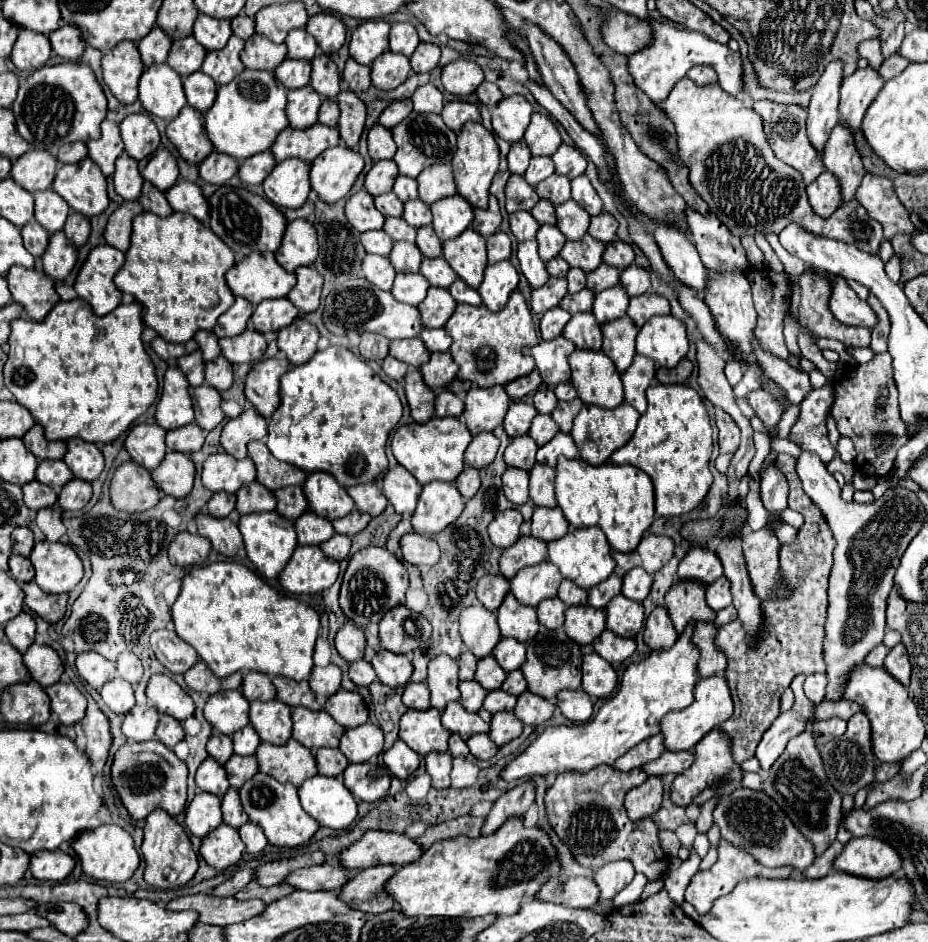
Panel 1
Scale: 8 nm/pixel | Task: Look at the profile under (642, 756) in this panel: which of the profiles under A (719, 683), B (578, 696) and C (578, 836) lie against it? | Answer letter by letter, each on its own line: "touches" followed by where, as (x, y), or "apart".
A: touches (663, 740)
B: apart
C: touches (626, 770)

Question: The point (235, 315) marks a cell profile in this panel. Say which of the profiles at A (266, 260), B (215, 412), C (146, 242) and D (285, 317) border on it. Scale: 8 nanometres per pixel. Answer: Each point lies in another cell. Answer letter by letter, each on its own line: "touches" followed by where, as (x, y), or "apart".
A: touches (242, 296)
B: apart
C: touches (223, 313)
D: touches (250, 316)

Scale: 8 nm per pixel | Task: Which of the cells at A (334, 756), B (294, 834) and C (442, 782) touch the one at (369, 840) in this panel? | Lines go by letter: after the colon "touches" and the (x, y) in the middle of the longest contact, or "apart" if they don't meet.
A: apart
B: apart
C: apart

